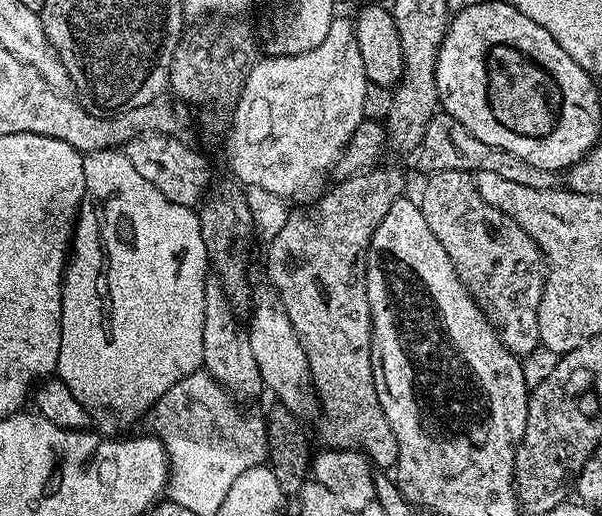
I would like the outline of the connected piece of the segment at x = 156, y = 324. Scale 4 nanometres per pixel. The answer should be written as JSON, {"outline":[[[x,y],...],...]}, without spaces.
{"outline":[[[119,148],[103,149],[102,151],[94,151],[93,153],[83,154],[84,159],[84,202],[80,204],[80,212],[76,218],[76,227],[72,235],[72,248],[68,263],[64,267],[64,286],[62,287],[62,347],[58,347],[58,363],[56,364],[56,373],[62,379],[62,383],[66,383],[66,387],[70,387],[70,395],[74,395],[74,399],[78,399],[78,403],[82,403],[93,414],[109,413],[112,417],[124,421],[127,417],[143,418],[149,412],[156,400],[161,399],[170,387],[180,379],[186,378],[191,373],[199,370],[204,364],[204,356],[202,355],[202,319],[204,318],[204,300],[206,299],[206,279],[210,275],[210,262],[208,252],[206,251],[206,243],[202,243],[202,231],[200,230],[199,216],[189,206],[179,205],[170,199],[166,199],[166,195],[162,195],[162,191],[158,191],[158,187],[154,187],[154,183],[150,183],[146,179],[142,179],[142,175],[138,175],[134,163],[130,163],[130,159]]]}

